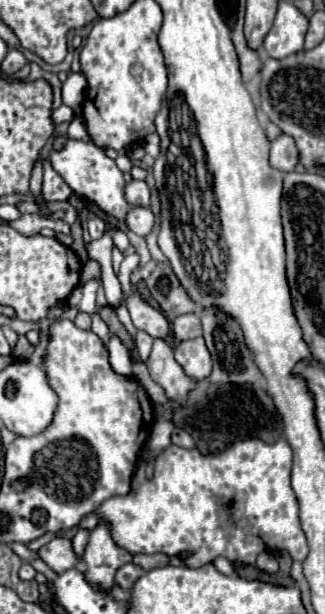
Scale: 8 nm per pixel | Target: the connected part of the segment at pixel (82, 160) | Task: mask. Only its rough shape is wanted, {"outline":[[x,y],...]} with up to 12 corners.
{"outline":[[67,139],[49,161],[101,211],[125,221],[125,179],[89,141]]}

